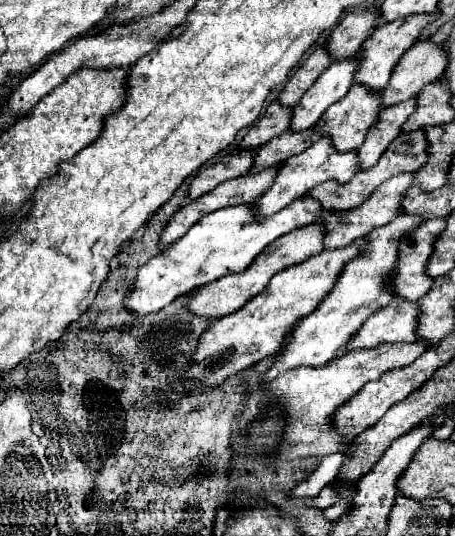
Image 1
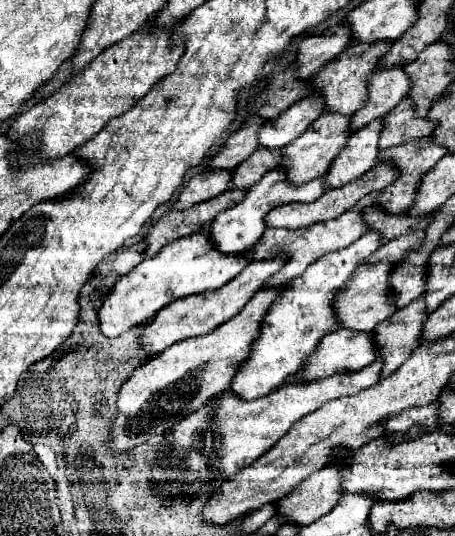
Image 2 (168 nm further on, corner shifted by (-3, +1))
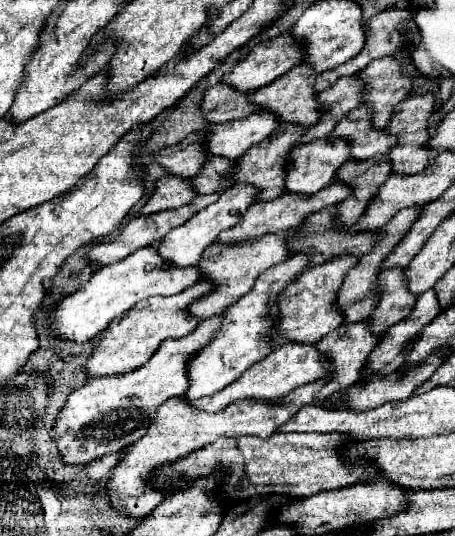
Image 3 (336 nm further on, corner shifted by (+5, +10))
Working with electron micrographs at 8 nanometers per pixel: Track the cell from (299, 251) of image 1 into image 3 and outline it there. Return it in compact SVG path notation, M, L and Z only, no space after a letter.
M200 280L192 288L186 288L176 296L166 296L164 300L160 300L160 296L152 300L142 300L140 304L136 304L136 308L132 308L132 312L126 312L120 320L112 320L112 324L96 338L92 356L84 364L84 372L88 374L88 378L118 376L132 372L134 368L146 364L164 340L182 338L192 332L198 326L198 318L188 312L188 306L200 296L208 294L210 290L212 286L206 280Z

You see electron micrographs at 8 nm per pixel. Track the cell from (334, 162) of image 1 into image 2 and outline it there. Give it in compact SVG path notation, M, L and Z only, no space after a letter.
M272 169L268 171L260 183L256 183L254 187L248 189L244 201L240 201L240 205L234 205L232 209L226 209L224 213L216 215L216 219L212 221L208 233L212 237L212 241L216 241L216 247L222 249L222 253L236 253L242 249L248 249L250 245L254 245L262 233L266 231L266 215L282 203L292 203L292 201L300 201L300 203L312 203L316 199L320 199L324 195L324 191L328 191L326 187L326 175L320 175L308 183L302 185L292 185L292 181L288 179L284 169Z

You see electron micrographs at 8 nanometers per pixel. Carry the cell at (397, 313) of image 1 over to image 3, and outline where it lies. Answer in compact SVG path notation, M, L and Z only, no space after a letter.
M284 344L284 348L276 348L266 358L258 360L256 364L252 364L238 380L228 384L228 388L216 392L214 396L192 400L188 404L192 408L198 408L198 410L220 412L228 404L244 400L244 398L274 402L274 400L280 400L280 398L288 396L294 388L298 388L302 384L308 384L308 382L314 382L316 378L324 376L324 372L328 372L328 362L320 360L320 356L316 352L316 346L310 346L310 344Z

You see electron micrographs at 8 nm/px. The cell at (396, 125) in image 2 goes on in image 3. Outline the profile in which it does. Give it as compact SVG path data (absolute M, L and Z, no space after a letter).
M368 106L354 108L344 116L336 128L330 132L330 140L344 138L350 144L350 160L364 162L376 156L384 156L396 144L396 136L384 136L384 130L374 130L370 124L372 110Z

